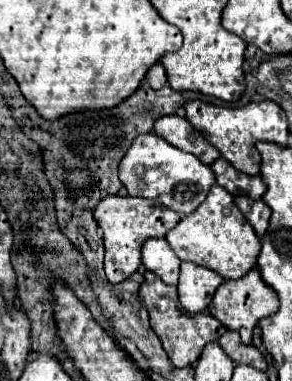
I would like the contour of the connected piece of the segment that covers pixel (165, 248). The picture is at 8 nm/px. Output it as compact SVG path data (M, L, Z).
M147 239L143 243L143 265L167 285L177 285L181 261L169 249L169 243L165 239Z

